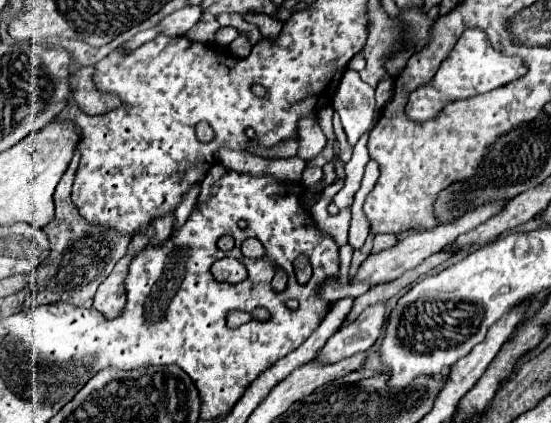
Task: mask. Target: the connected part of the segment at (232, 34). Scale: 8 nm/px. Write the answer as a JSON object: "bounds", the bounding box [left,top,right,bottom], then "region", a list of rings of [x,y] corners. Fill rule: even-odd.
{"bounds":[215,26,239,45],"region":[[[228,26],[228,27],[220,27],[220,29],[215,34],[215,41],[217,40],[220,45],[228,45],[234,39],[236,39],[239,35],[239,32],[236,28]]]}

